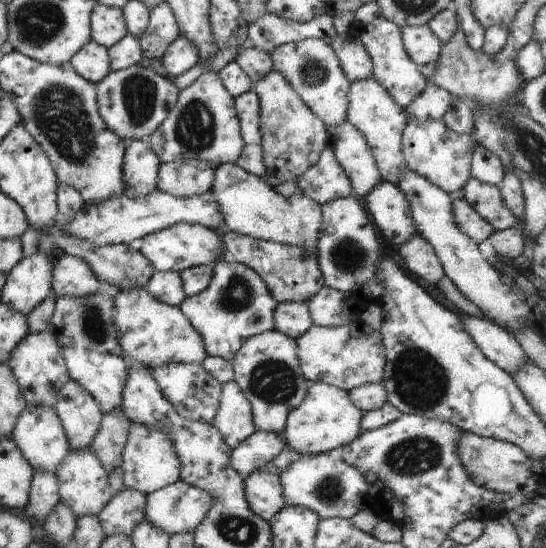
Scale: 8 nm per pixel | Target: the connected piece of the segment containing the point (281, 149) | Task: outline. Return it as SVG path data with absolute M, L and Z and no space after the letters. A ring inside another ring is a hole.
M274 68L258 78L251 91L259 101L260 146L266 173L278 178L280 183L297 181L302 172L319 160L320 150L326 145L326 128L302 102L290 82L286 82L286 76Z

